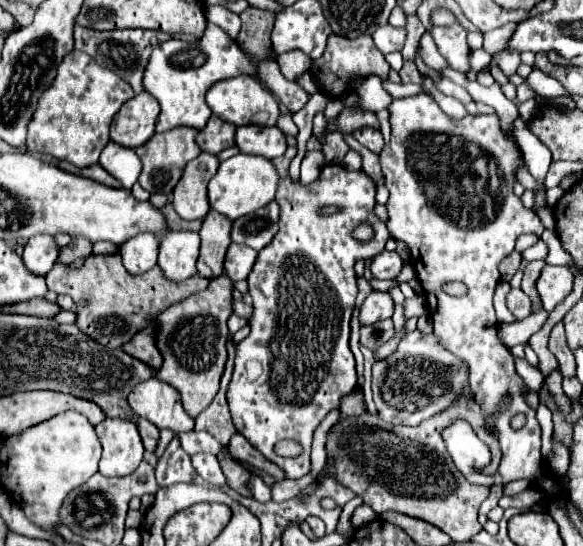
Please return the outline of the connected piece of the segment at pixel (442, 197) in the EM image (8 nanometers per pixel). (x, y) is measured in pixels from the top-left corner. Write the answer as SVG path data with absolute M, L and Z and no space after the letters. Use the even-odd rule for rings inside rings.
M415 94L409 98L393 100L389 106L391 112L391 140L383 148L381 168L385 176L385 186L389 190L387 208L387 230L391 238L401 240L407 244L411 252L411 264L415 268L417 280L425 290L425 300L431 312L435 334L441 338L443 346L451 350L455 356L463 358L469 364L469 382L477 402L481 404L485 414L497 412L497 404L505 394L511 394L511 408L503 412L495 428L499 430L499 444L503 450L503 460L499 470L493 476L483 476L483 468L491 462L489 448L475 436L471 426L463 420L455 420L447 430L442 432L447 452L451 454L457 468L463 468L465 478L475 478L473 484L507 484L513 480L527 478L533 486L541 488L547 498L559 494L559 486L553 474L541 472L541 426L535 418L535 410L531 410L523 400L525 382L515 370L515 362L509 350L497 338L497 318L493 310L493 292L499 284L499 270L497 264L515 250L515 240L521 234L543 234L543 224L533 210L527 210L521 200L513 194L513 186L517 182L515 170L523 166L523 158L519 148L503 134L499 116L471 116L467 114L461 120L451 120L433 100L431 94ZM445 280L459 280L467 286L467 294L453 298L441 290ZM517 414L525 414L523 428L513 428L511 418Z

